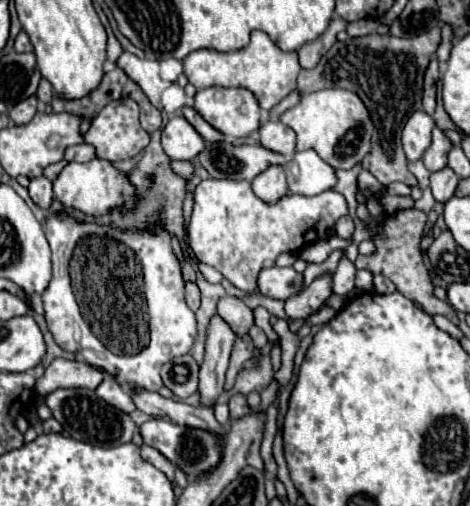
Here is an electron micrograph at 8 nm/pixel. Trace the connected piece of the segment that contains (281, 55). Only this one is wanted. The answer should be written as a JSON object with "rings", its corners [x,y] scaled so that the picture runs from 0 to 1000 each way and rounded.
{"rings":[[[540,61],[532,89],[511,101],[468,105],[451,97],[426,97],[404,105],[391,117],[391,144],[417,176],[434,176],[447,168],[515,172],[536,180],[553,215],[566,215],[566,219],[579,215],[587,204],[596,204],[609,188],[617,188],[630,176],[634,140],[638,140],[634,109],[596,101],[562,61]]]}

